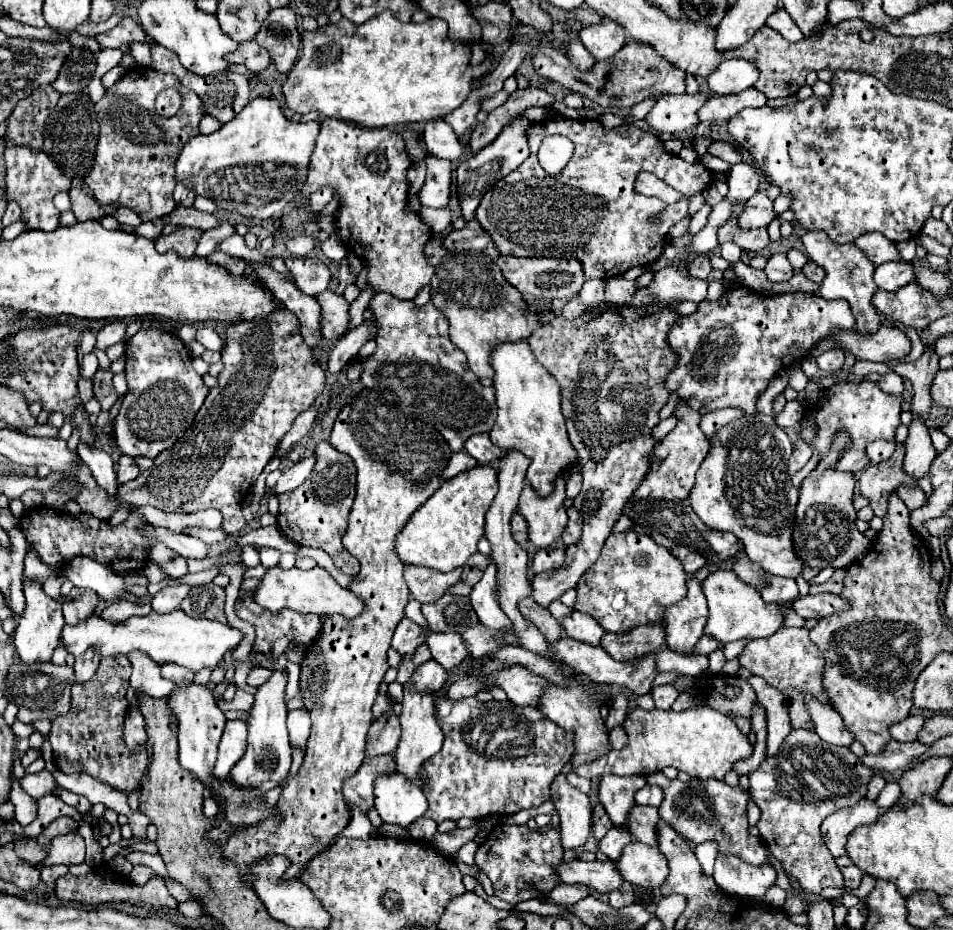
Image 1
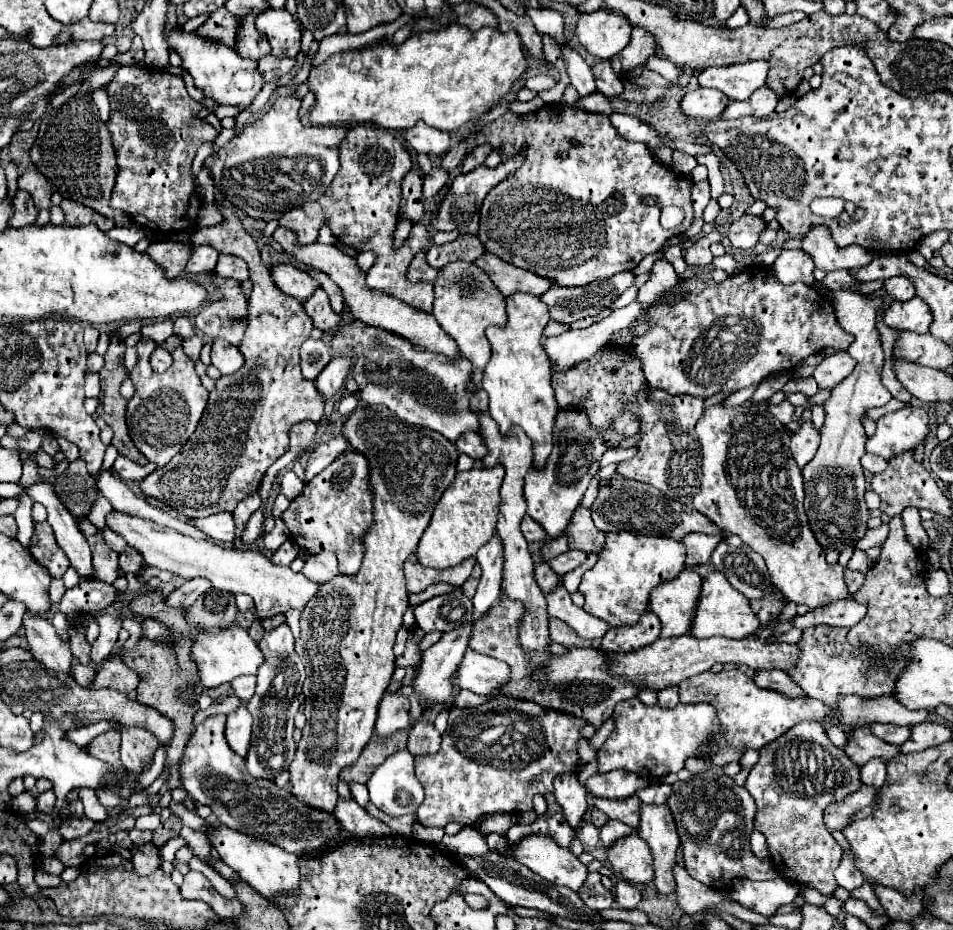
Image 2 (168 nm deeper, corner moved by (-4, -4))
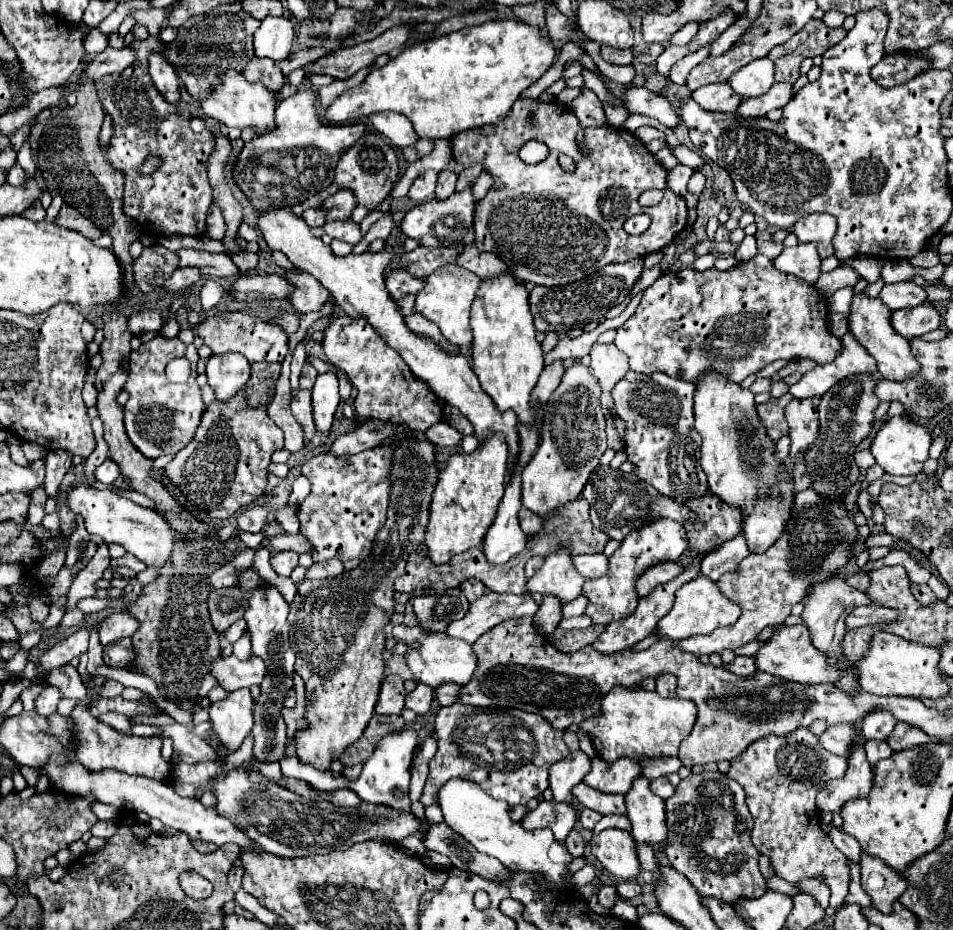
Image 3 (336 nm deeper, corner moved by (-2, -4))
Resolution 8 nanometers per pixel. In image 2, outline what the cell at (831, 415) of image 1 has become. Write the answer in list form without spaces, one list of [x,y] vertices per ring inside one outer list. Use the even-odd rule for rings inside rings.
[[[902,407],[878,419],[876,433],[868,437],[866,451],[892,459],[914,449],[928,435],[928,413],[918,407]]]

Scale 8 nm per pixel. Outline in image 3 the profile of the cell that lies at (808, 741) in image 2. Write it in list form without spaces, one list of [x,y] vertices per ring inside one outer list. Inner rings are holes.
[[[802,729],[792,731],[790,735],[784,737],[766,737],[758,739],[756,743],[750,743],[750,747],[742,751],[742,755],[732,759],[730,771],[726,773],[730,779],[738,781],[746,791],[746,803],[754,817],[752,843],[762,855],[770,857],[776,875],[792,883],[804,877],[822,875],[832,891],[830,906],[834,908],[840,908],[845,902],[849,891],[850,872],[846,857],[834,847],[832,839],[820,831],[820,817],[814,801],[820,787],[826,787],[828,779],[844,775],[844,771],[846,771],[846,757],[822,751],[822,747],[818,747],[818,737],[812,735],[808,729]]]

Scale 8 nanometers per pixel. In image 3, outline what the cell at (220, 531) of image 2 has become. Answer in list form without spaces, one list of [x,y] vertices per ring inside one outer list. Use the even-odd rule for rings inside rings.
[[[252,505],[252,507],[244,509],[242,515],[238,515],[238,527],[242,531],[258,533],[264,529],[266,523],[268,523],[268,507],[266,505]]]

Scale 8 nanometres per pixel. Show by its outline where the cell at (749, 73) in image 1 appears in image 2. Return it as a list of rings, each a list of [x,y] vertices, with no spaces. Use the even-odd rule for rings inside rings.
[[[746,61],[728,67],[708,67],[698,75],[702,87],[714,87],[730,99],[744,101],[766,81],[768,63],[764,61]]]

